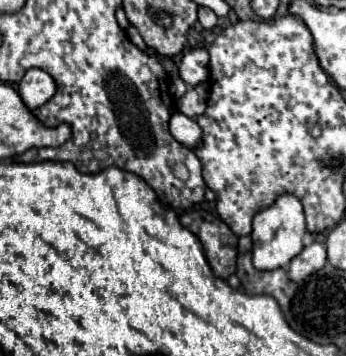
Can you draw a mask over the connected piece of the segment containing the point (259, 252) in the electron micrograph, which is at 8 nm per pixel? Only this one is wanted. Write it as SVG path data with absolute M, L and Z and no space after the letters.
M278 195L276 201L252 217L252 261L254 267L260 271L272 271L278 267L286 267L300 251L302 251L302 239L306 233L304 223L304 211L302 203L294 195Z

